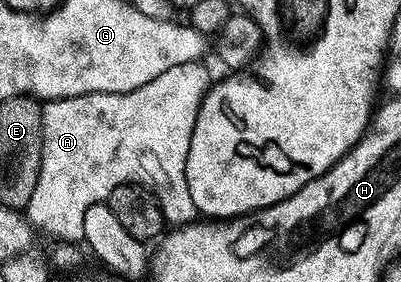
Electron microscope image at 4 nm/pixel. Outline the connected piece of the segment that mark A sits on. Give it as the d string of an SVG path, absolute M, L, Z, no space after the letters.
M198 61L187 65L175 65L175 69L167 69L167 73L159 73L151 81L147 81L143 86L137 87L133 91L123 93L91 93L90 95L76 95L70 99L50 99L41 109L41 136L43 137L43 165L39 169L39 181L35 181L35 193L31 193L31 201L24 209L23 215L28 219L30 226L38 232L46 231L49 235L54 235L54 240L67 243L80 244L83 239L83 217L87 209L96 203L104 203L108 200L111 192L117 187L122 187L124 183L136 183L153 192L157 198L157 204L166 224L174 228L184 227L185 224L192 223L198 218L199 212L195 201L191 201L191 189L187 189L187 153L191 149L191 133L195 129L197 114L201 108L201 102L205 99L205 92L211 86L211 71L207 68L201 71L205 63Z

